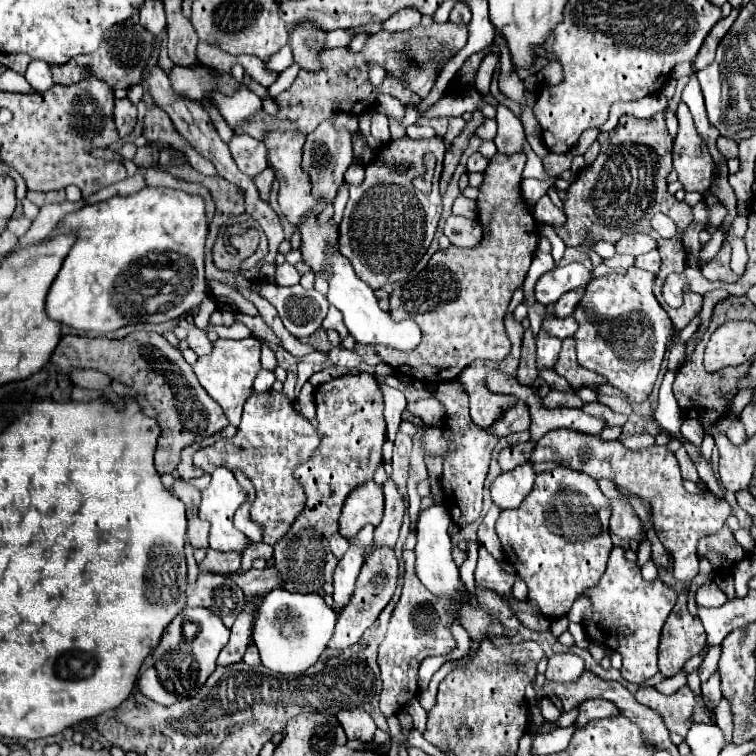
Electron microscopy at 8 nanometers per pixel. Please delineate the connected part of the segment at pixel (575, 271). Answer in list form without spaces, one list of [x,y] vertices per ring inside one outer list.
[[[570,263],[566,267],[554,267],[552,271],[544,273],[534,291],[536,299],[542,301],[544,305],[558,301],[564,293],[576,291],[578,287],[586,287],[594,279],[592,271],[586,269],[582,263]]]

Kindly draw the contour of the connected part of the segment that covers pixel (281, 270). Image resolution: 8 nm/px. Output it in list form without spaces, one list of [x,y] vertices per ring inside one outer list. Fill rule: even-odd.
[[[282,263],[276,267],[276,285],[298,285],[300,273],[290,263]]]

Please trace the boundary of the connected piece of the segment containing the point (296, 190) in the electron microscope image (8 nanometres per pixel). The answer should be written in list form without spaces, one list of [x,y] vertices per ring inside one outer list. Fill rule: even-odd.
[[[268,133],[268,137],[264,139],[266,147],[268,147],[268,163],[274,169],[274,173],[278,177],[282,177],[282,185],[280,185],[280,193],[278,193],[278,203],[282,207],[282,213],[286,215],[286,219],[298,227],[300,225],[300,217],[304,217],[306,213],[312,213],[316,201],[310,195],[310,179],[306,173],[302,173],[300,169],[300,161],[302,161],[302,145],[304,145],[304,135],[298,133]]]

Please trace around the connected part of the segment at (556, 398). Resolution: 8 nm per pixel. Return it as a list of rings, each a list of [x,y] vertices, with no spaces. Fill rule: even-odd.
[[[550,391],[546,397],[540,397],[542,401],[542,407],[546,409],[558,409],[558,407],[568,407],[568,409],[574,409],[574,407],[582,407],[584,403],[578,399],[578,395],[574,393],[562,393],[562,391]]]

